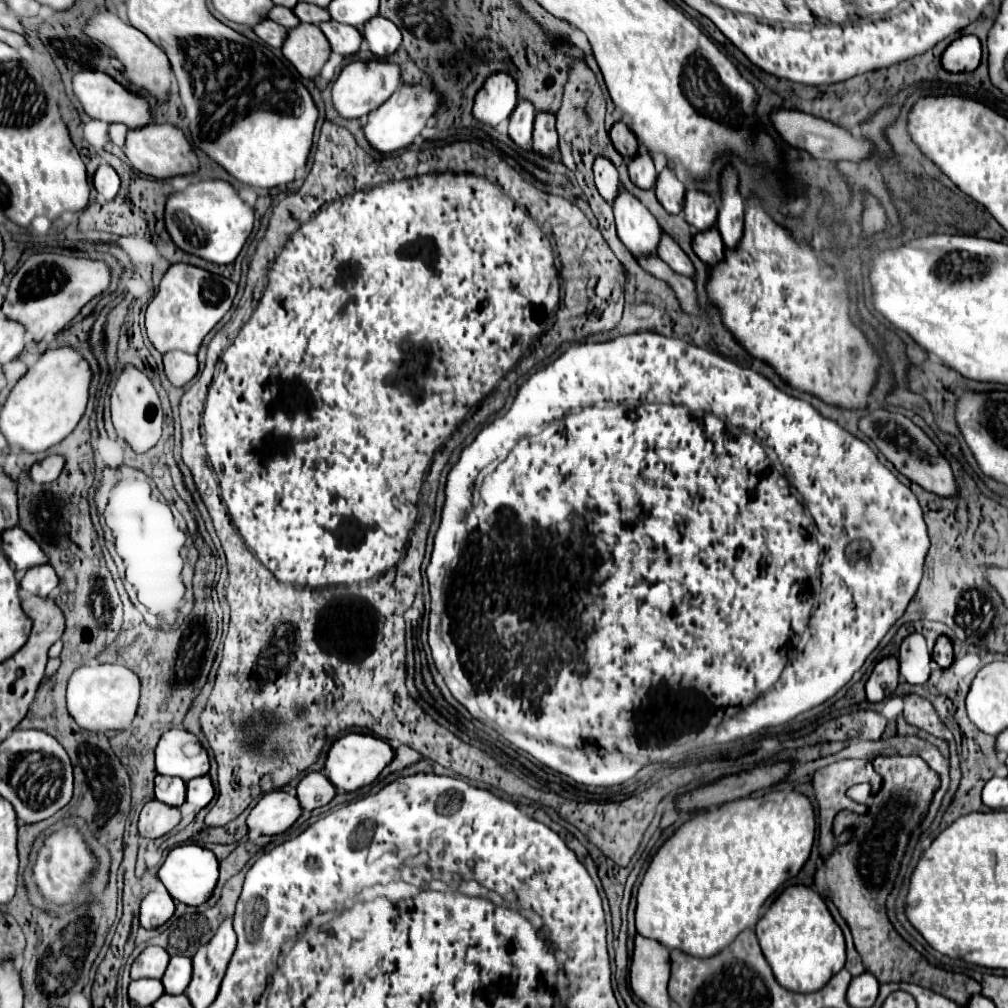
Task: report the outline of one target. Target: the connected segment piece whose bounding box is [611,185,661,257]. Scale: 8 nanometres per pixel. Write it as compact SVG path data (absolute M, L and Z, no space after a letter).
M619 185L619 195L611 207L615 213L619 239L625 243L625 247L635 257L655 253L657 241L661 237L661 227L649 209L629 191L625 191L623 185Z

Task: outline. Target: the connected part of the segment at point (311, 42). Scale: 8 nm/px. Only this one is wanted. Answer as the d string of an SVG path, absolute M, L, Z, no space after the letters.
M301 23L289 31L283 43L283 55L305 79L315 79L327 63L331 49L317 25Z

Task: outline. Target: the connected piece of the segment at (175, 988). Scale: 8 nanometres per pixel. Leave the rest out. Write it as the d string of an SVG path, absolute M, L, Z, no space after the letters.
M181 955L171 957L171 963L161 981L163 981L165 993L169 995L183 993L191 981L191 959L181 957Z

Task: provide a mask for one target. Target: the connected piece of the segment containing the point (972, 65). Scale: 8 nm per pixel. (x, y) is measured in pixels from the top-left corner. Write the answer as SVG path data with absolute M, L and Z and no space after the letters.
M963 35L955 39L943 53L941 65L949 73L969 73L979 67L981 43L975 35Z

